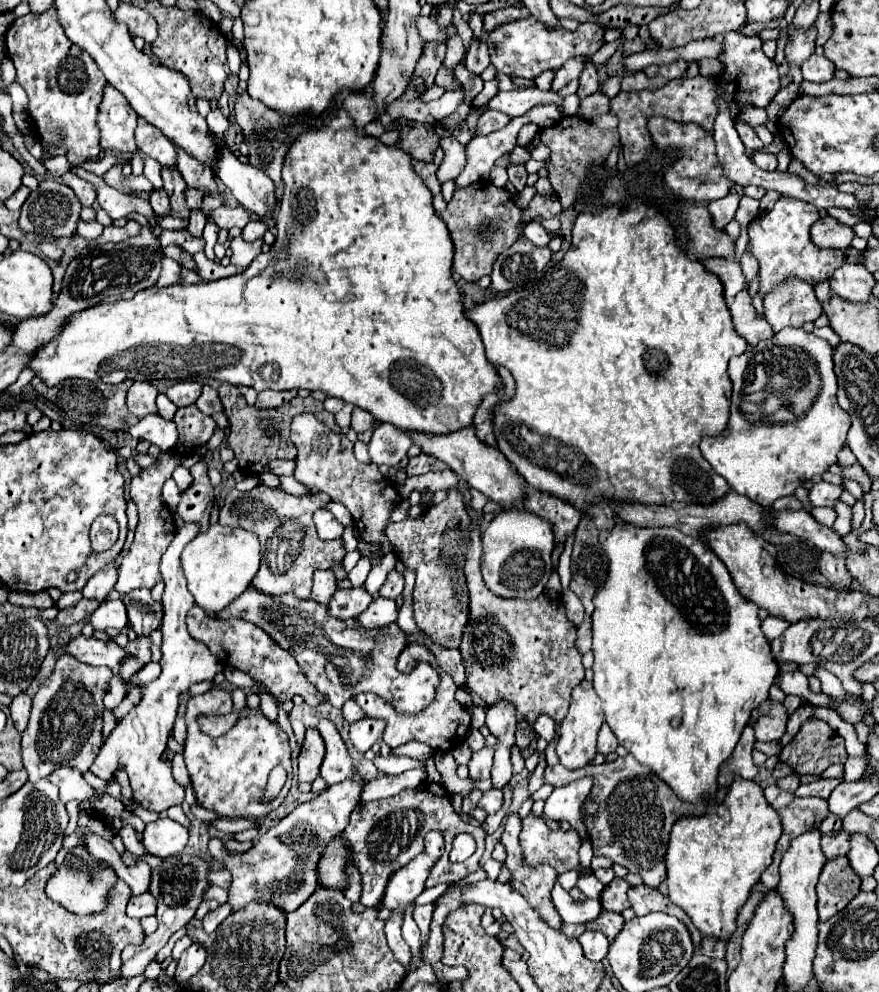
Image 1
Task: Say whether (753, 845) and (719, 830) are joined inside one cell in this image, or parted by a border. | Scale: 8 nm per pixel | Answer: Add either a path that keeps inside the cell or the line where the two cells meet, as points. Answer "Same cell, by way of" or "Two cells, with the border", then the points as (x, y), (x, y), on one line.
Same cell, by way of (732, 844)

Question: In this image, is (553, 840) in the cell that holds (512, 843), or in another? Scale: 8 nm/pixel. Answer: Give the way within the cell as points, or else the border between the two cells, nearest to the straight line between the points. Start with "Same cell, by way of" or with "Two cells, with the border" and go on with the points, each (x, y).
Two cells, with the border (521, 818), (522, 830), (519, 838), (523, 852), (525, 854), (525, 864), (527, 866), (539, 866), (539, 864), (551, 865), (559, 874)

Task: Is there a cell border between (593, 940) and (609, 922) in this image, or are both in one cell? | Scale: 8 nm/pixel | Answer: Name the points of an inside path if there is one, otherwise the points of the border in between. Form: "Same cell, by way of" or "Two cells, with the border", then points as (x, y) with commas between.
Two cells, with the border (587, 930), (601, 931), (611, 942)

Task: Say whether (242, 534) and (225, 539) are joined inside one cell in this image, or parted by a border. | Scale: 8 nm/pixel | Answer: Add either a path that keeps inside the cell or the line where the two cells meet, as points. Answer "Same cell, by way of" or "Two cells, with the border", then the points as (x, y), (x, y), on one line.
Same cell, by way of (235, 542)

